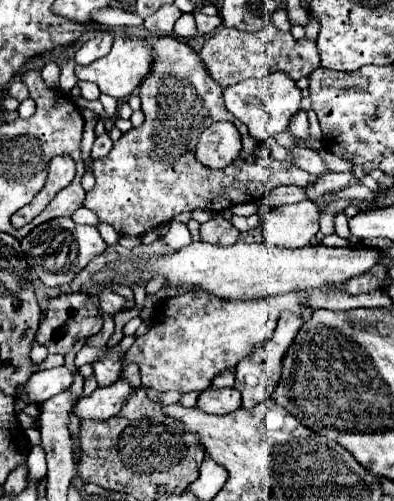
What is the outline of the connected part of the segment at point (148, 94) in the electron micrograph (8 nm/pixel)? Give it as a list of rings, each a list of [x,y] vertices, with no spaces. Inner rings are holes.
[[[150,36],[148,42],[154,48],[154,64],[138,88],[146,120],[140,128],[122,134],[108,156],[94,160],[96,168],[92,162],[96,184],[86,192],[84,206],[102,222],[108,222],[118,234],[142,236],[180,212],[196,208],[222,212],[234,204],[258,202],[278,186],[314,182],[312,176],[290,162],[274,160],[270,150],[252,138],[248,128],[226,110],[222,88],[212,82],[206,66],[190,46],[172,36]],[[216,120],[228,120],[238,128],[242,152],[230,166],[210,170],[194,158],[194,144],[202,128]]]

